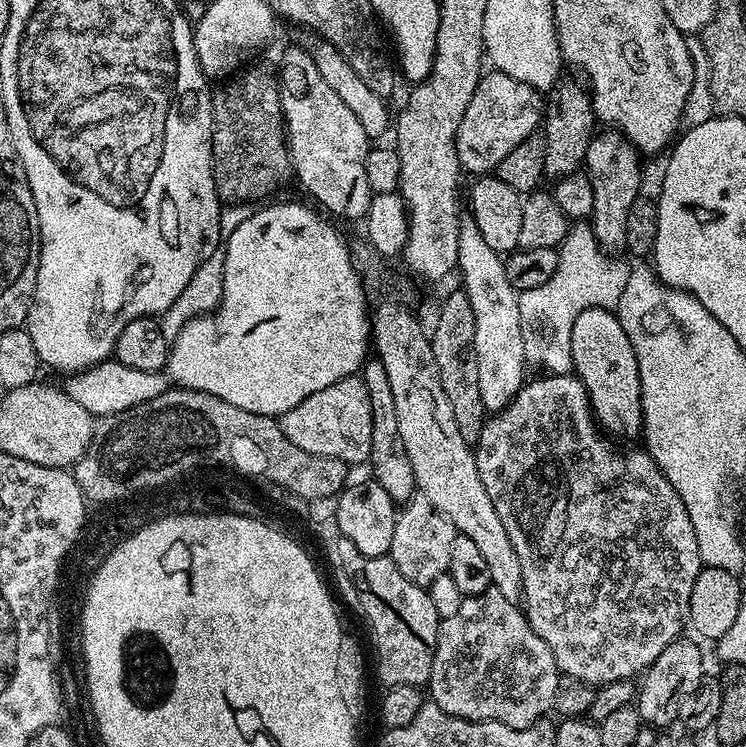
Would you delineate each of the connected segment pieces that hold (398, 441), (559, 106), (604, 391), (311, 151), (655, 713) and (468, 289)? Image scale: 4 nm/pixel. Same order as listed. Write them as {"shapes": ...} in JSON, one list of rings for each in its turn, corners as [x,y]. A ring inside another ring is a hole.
{"shapes":[[[[369,358],[364,361],[364,367],[358,373],[361,380],[366,386],[366,394],[370,394],[370,406],[372,407],[372,455],[370,457],[370,465],[372,464],[371,479],[378,482],[378,486],[382,486],[382,490],[386,490],[386,494],[390,494],[390,498],[397,502],[407,502],[417,495],[416,479],[414,478],[414,466],[410,466],[410,454],[406,454],[406,445],[402,442],[402,433],[398,431],[398,410],[394,406],[394,393],[390,390],[390,378],[386,378],[386,366],[382,366],[382,362],[378,358]]],[[[567,78],[561,79],[546,96],[542,121],[542,135],[546,150],[544,174],[552,182],[560,181],[583,165],[586,150],[598,128],[596,112],[592,108],[592,97],[586,91],[585,85],[580,84],[575,84]]],[[[591,308],[578,314],[570,334],[570,354],[572,372],[586,386],[596,423],[617,441],[632,440],[635,436],[637,439],[644,426],[638,358],[634,358],[634,346],[630,346],[630,338],[626,338],[615,311]]],[[[303,47],[292,48],[281,58],[278,79],[295,179],[300,179],[301,186],[317,200],[315,203],[325,213],[333,212],[328,214],[341,216],[344,220],[363,221],[374,195],[370,182],[366,182],[366,158],[370,147],[366,130],[362,130],[358,118],[354,118],[342,98],[330,90],[322,74],[318,74],[314,58],[310,58]]],[[[684,639],[672,640],[670,646],[666,646],[666,650],[658,654],[658,658],[654,658],[652,665],[643,673],[644,685],[639,685],[635,696],[634,707],[640,712],[641,721],[645,725],[653,724],[654,727],[660,728],[656,730],[664,730],[667,729],[664,728],[667,724],[677,723],[682,702],[686,702],[686,698],[690,698],[690,694],[698,690],[706,675],[704,656],[699,648],[701,645],[695,639]]],[[[470,214],[461,215],[460,229],[458,230],[458,262],[456,263],[458,276],[462,290],[466,298],[470,298],[470,310],[474,310],[474,359],[478,361],[478,390],[482,393],[482,406],[485,413],[495,414],[501,412],[518,394],[518,390],[524,387],[526,375],[524,368],[528,364],[528,359],[524,353],[524,323],[522,314],[518,314],[518,298],[521,293],[510,284],[505,268],[505,261],[501,253],[490,250],[486,246],[486,241],[482,239],[482,234],[478,231],[478,226]]]]}

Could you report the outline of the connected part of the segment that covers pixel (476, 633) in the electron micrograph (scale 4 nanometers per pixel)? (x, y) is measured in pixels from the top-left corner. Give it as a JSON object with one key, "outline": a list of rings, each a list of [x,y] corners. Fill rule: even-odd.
{"outline":[[[491,587],[487,592],[483,592],[477,596],[463,597],[458,610],[453,615],[441,619],[440,629],[438,630],[438,642],[434,650],[434,662],[432,663],[430,678],[428,679],[426,688],[430,693],[431,703],[438,705],[442,711],[451,716],[457,716],[463,720],[493,720],[494,722],[502,722],[506,726],[529,728],[537,720],[549,715],[548,712],[552,708],[554,694],[558,690],[558,682],[560,681],[561,675],[560,667],[554,662],[554,654],[550,654],[550,646],[546,646],[546,642],[542,642],[542,638],[538,638],[538,634],[534,634],[528,617],[524,615],[523,611],[517,607],[513,600],[510,598],[502,598],[500,591]]]}

